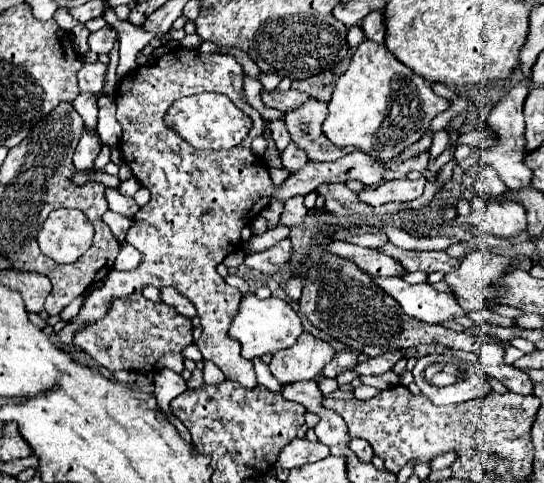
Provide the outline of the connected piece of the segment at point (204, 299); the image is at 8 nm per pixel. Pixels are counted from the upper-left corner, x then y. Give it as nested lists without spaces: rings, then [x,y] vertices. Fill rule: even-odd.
[[[174,48],[170,50],[170,54],[160,56],[152,62],[152,66],[140,66],[136,70],[132,70],[128,76],[124,76],[118,84],[116,90],[116,106],[118,106],[118,122],[124,128],[122,140],[120,140],[120,148],[124,154],[126,164],[130,166],[132,174],[138,178],[138,182],[142,186],[146,186],[150,190],[150,202],[146,206],[142,206],[134,218],[132,218],[132,226],[130,232],[126,234],[126,242],[132,244],[136,250],[140,250],[142,254],[142,264],[132,270],[132,272],[110,272],[104,280],[104,284],[100,288],[94,288],[90,292],[90,296],[86,298],[80,314],[70,320],[60,332],[58,332],[58,340],[64,346],[70,346],[74,334],[78,328],[82,328],[84,324],[98,320],[106,314],[110,302],[116,296],[130,296],[132,292],[140,292],[144,286],[152,284],[156,288],[164,288],[164,286],[174,286],[178,292],[182,292],[198,310],[200,316],[200,324],[204,328],[202,338],[196,342],[198,350],[202,352],[202,356],[210,362],[214,362],[226,376],[226,380],[234,380],[238,384],[242,384],[244,388],[256,388],[256,372],[254,372],[254,364],[250,360],[244,360],[240,356],[240,344],[232,338],[228,338],[228,328],[238,312],[238,304],[242,300],[240,290],[234,290],[232,286],[228,286],[224,282],[224,278],[220,278],[220,274],[216,272],[216,266],[234,250],[240,248],[240,230],[244,224],[250,224],[268,204],[270,200],[286,200],[292,198],[296,194],[308,194],[314,192],[322,182],[346,182],[350,178],[360,180],[362,184],[370,184],[370,186],[378,186],[382,180],[382,174],[386,168],[390,168],[392,164],[410,158],[418,152],[430,150],[432,146],[432,132],[426,132],[420,142],[412,144],[400,158],[386,162],[386,164],[378,164],[372,158],[368,158],[364,152],[350,152],[338,160],[332,162],[312,162],[308,160],[306,166],[302,170],[298,170],[296,174],[290,174],[288,180],[276,188],[268,176],[268,166],[264,164],[264,160],[260,156],[256,156],[250,150],[250,142],[262,134],[264,130],[264,120],[260,116],[260,112],[256,112],[244,98],[244,90],[242,90],[242,76],[244,70],[242,66],[236,62],[234,56],[228,54],[204,54],[200,50],[188,50],[188,48]],[[200,92],[218,92],[218,94],[226,94],[242,112],[246,112],[252,118],[252,130],[250,136],[246,136],[246,140],[242,140],[242,144],[230,148],[230,150],[198,150],[190,144],[186,144],[186,140],[182,140],[182,136],[178,136],[176,132],[166,132],[168,128],[164,126],[164,114],[168,112],[168,108],[182,96],[192,96],[192,94],[200,94]]]

